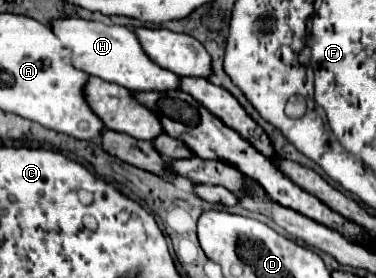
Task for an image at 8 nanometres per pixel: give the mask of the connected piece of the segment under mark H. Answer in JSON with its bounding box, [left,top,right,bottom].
[52,18,180,92]

